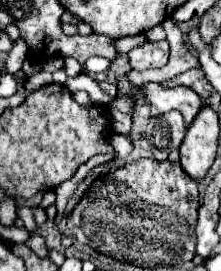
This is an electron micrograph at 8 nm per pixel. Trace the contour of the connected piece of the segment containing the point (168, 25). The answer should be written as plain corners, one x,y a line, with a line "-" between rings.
167,20
163,24
165,32
167,32
167,42
171,44
171,58
167,62
167,66
159,68
159,70
145,70
145,72
139,72
139,70
131,70
127,74
129,82
135,84
135,86
143,86
147,82
165,82
177,74
183,74
195,66
199,66
199,60
191,56
191,52
187,50
185,46
185,34
179,32
177,28
177,22
173,20

